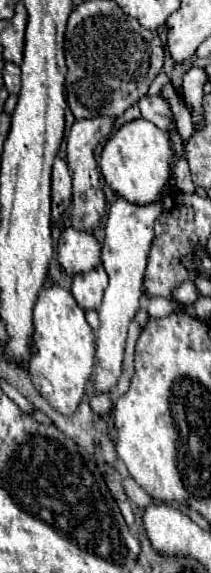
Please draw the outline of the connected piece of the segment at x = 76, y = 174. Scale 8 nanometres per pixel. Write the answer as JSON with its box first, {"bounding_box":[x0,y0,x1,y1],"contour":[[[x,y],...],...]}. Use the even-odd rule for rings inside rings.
{"bounding_box":[68,117,114,233],"contour":[[[94,117],[94,119],[80,119],[74,121],[70,135],[68,135],[68,167],[72,171],[72,183],[74,183],[74,199],[72,199],[72,211],[70,211],[70,225],[76,231],[84,231],[84,233],[94,233],[100,223],[102,217],[106,215],[106,197],[102,191],[102,183],[100,181],[100,173],[98,173],[98,163],[94,159],[94,149],[100,141],[106,141],[110,137],[110,127],[112,127],[114,119],[110,117]]]}

